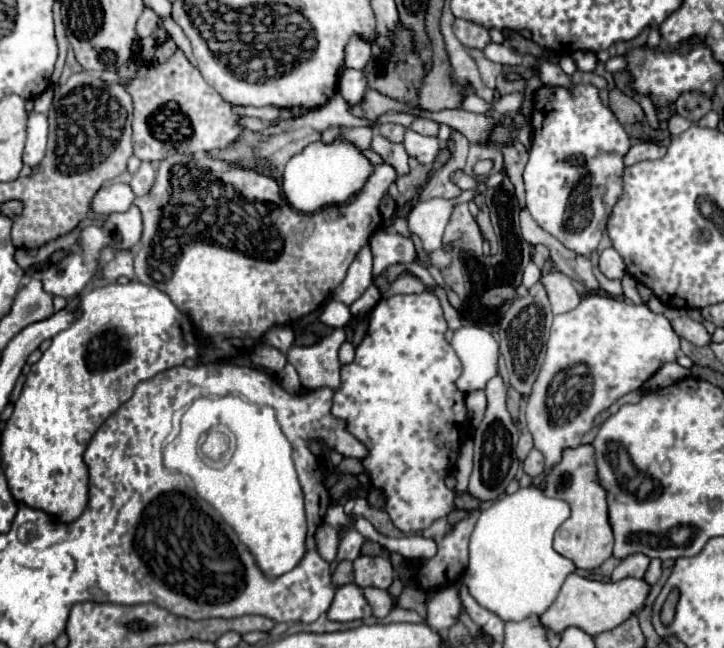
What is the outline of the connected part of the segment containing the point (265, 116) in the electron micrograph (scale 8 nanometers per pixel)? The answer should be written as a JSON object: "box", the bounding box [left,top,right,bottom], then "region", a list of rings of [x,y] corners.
{"box":[233,106,280,121],"region":[[[234,106],[233,111],[236,114],[245,116],[252,116],[263,119],[265,121],[272,121],[278,117],[280,109],[276,107],[253,107],[253,106]]]}

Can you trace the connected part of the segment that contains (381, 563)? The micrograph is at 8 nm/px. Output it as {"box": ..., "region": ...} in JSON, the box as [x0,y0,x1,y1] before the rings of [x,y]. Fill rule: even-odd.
{"box":[355,556,393,588],"region":[[[359,556],[355,560],[355,584],[375,586],[375,588],[389,588],[393,582],[393,568],[391,562],[383,556]]]}

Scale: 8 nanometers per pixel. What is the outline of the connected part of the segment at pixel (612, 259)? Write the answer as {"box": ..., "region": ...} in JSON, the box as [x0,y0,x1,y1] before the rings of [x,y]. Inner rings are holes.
{"box":[599,248,625,278],"region":[[[605,248],[599,254],[599,270],[607,276],[607,278],[623,278],[625,276],[625,264],[623,258],[619,256],[619,252],[615,248]]]}

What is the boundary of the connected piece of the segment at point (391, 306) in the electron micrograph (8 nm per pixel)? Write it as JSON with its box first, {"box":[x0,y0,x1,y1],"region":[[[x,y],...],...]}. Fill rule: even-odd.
{"box":[331,292,467,532],"region":[[[431,292],[391,296],[381,300],[369,316],[367,336],[357,346],[355,360],[341,368],[341,388],[333,396],[331,412],[347,420],[351,434],[367,444],[371,456],[363,460],[363,466],[371,472],[373,486],[383,488],[393,524],[403,532],[419,532],[431,520],[453,510],[455,494],[445,486],[445,476],[453,470],[467,432],[465,396],[455,392],[453,384],[459,378],[461,364],[445,340],[447,322],[439,300]]]}

